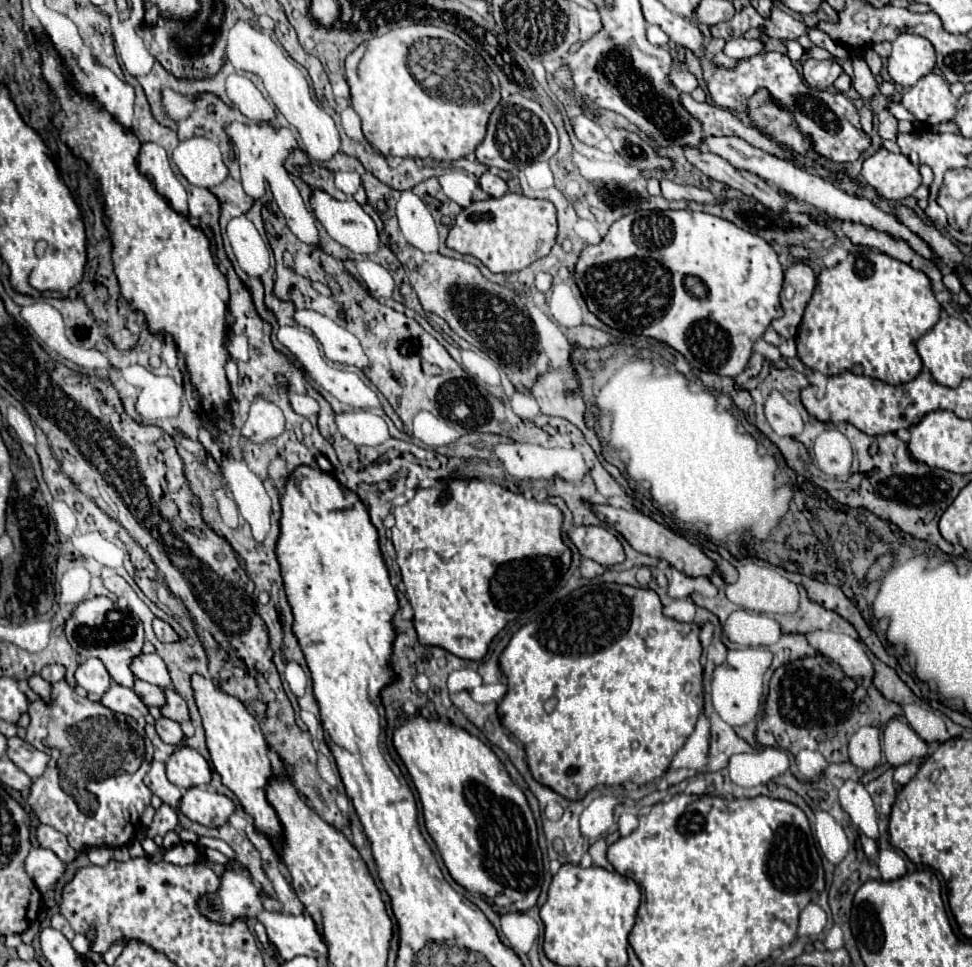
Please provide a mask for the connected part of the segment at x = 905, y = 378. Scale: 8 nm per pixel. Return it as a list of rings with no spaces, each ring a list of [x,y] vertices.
[[[858,249],[850,253],[844,261],[840,261],[836,267],[824,269],[818,275],[814,297],[806,307],[796,337],[798,357],[812,371],[818,371],[826,377],[850,371],[854,375],[866,375],[872,379],[886,381],[890,385],[908,383],[922,369],[922,359],[916,351],[916,341],[938,323],[938,317],[940,303],[934,297],[926,273],[916,271],[898,259],[886,257],[880,251]]]

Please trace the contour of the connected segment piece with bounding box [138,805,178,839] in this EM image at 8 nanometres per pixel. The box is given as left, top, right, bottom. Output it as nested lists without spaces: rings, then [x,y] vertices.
[[[162,805],[156,811],[150,829],[144,831],[144,833],[138,833],[138,839],[140,837],[154,837],[154,835],[162,835],[164,837],[168,831],[174,831],[176,825],[178,825],[178,815],[174,813],[174,809],[168,807],[168,805]]]

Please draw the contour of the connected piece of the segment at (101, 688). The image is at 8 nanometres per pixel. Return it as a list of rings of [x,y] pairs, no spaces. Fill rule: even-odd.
[[[88,659],[86,663],[78,665],[78,669],[76,669],[76,681],[88,693],[96,693],[100,697],[110,687],[110,675],[108,675],[106,667],[102,665],[102,661],[98,661],[98,659]]]

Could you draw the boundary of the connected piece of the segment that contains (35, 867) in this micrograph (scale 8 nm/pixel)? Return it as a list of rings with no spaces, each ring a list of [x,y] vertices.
[[[34,847],[26,859],[26,871],[42,893],[50,891],[64,877],[64,863],[44,847]]]

